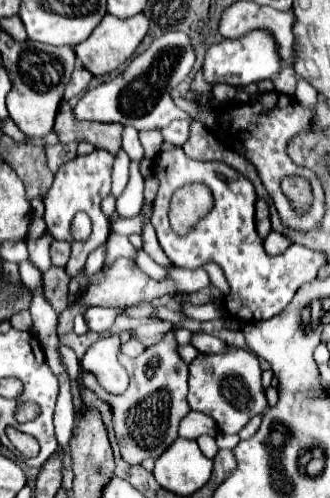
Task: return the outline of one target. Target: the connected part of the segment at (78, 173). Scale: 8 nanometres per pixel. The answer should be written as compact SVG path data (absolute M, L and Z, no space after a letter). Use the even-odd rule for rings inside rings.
M93 150L87 156L77 156L69 162L65 162L63 166L59 166L53 186L47 192L47 196L43 198L45 202L45 224L47 224L47 232L55 238L55 240L65 240L71 244L71 260L65 266L65 272L69 274L69 278L73 278L85 264L87 256L103 242L107 242L109 238L109 218L103 214L101 210L101 200L111 192L111 168L113 168L113 156L107 154L105 150ZM77 212L87 212L91 222L93 222L93 232L87 240L75 240L71 236L71 222L75 218Z

